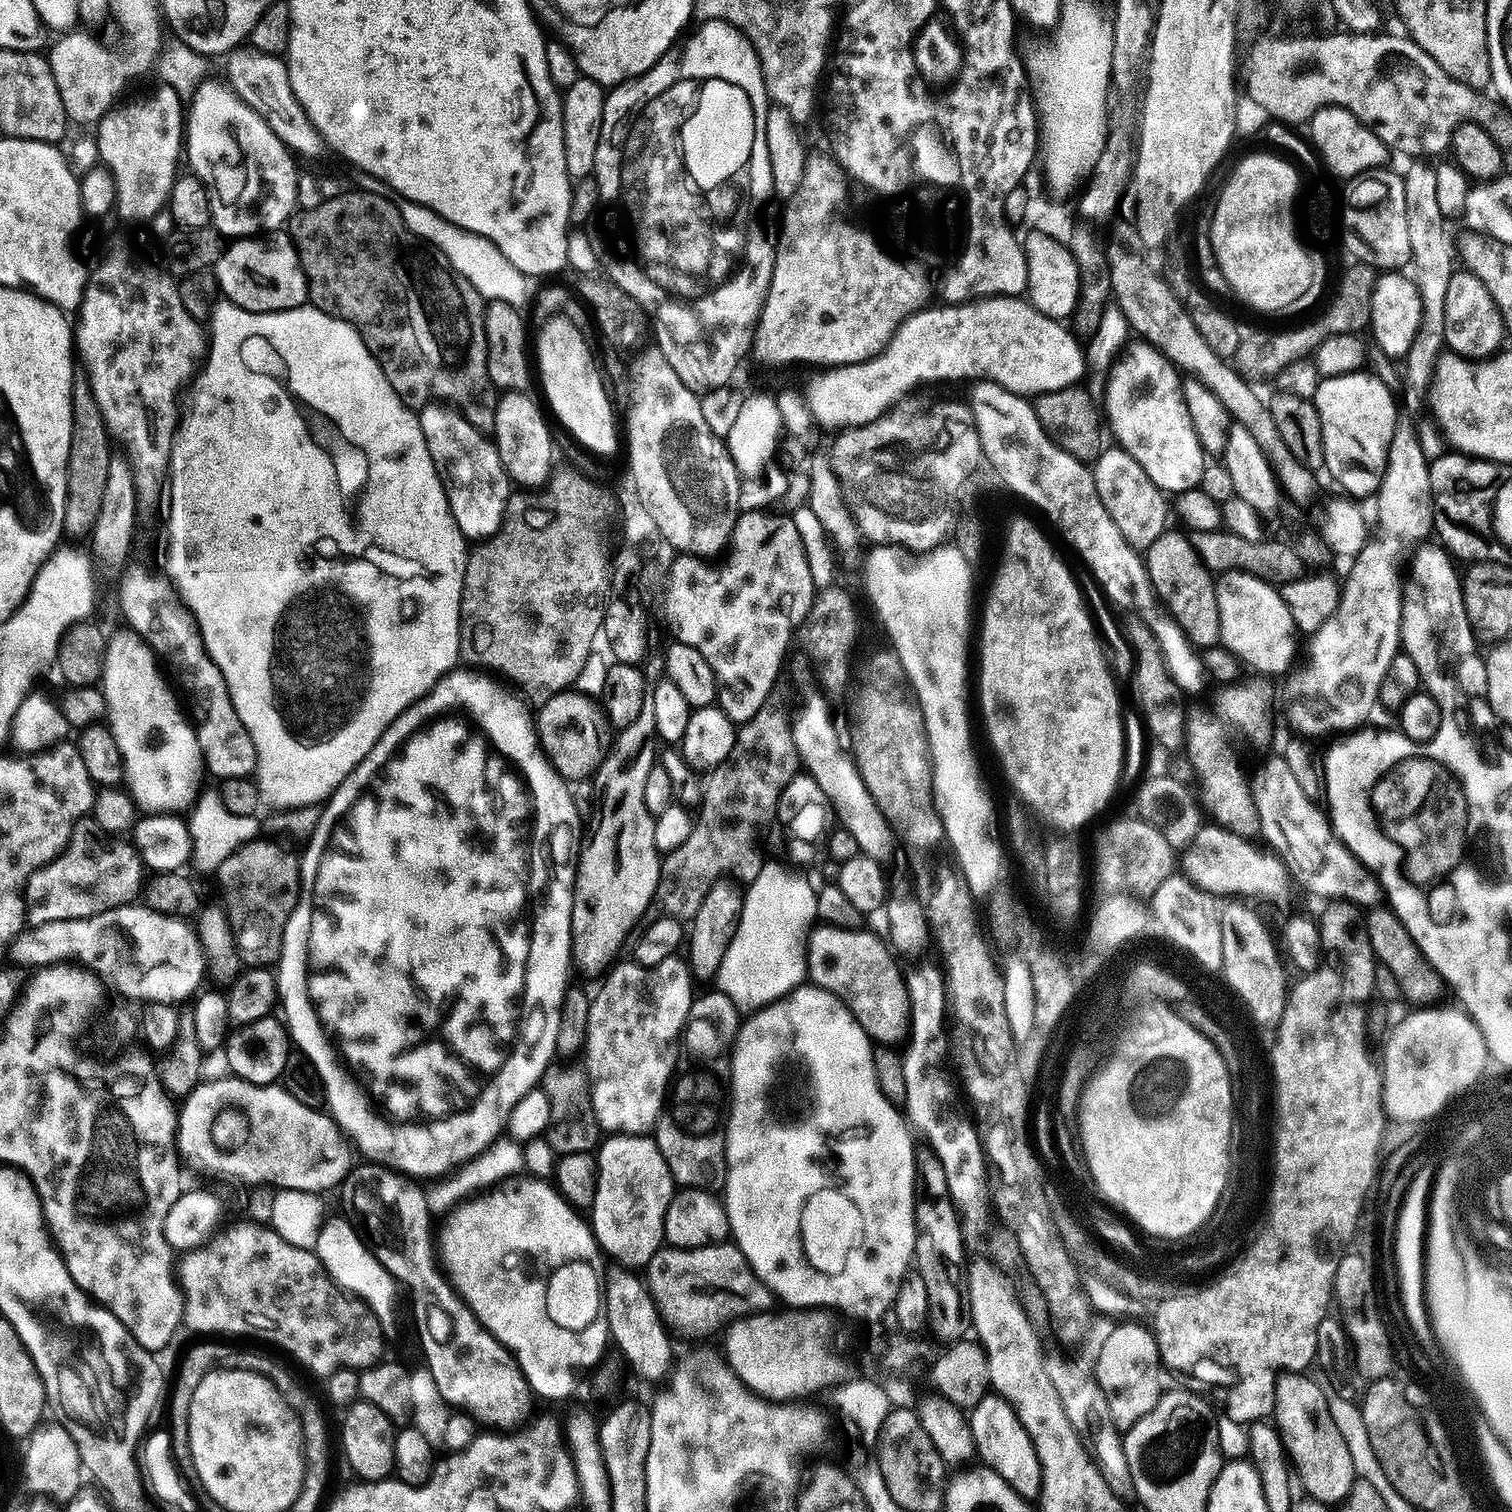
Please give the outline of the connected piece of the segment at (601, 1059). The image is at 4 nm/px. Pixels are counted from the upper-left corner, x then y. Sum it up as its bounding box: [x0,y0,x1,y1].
[582,955,694,1137]

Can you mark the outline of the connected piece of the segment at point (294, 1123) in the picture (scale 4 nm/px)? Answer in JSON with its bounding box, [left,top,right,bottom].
[178,1078,354,1194]

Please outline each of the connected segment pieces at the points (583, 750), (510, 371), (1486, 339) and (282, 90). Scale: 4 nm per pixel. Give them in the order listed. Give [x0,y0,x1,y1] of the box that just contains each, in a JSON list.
[[534,691,606,782],[286,190,530,433],[1444,270,1506,359],[224,46,322,156]]

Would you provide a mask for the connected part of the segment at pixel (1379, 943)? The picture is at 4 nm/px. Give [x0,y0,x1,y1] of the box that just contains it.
[1366,906,1446,1006]

